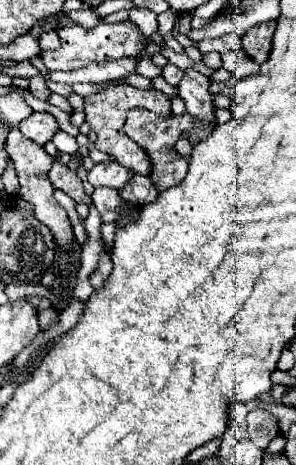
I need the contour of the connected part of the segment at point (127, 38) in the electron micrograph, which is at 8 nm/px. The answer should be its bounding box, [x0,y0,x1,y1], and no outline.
[39,19,151,71]

